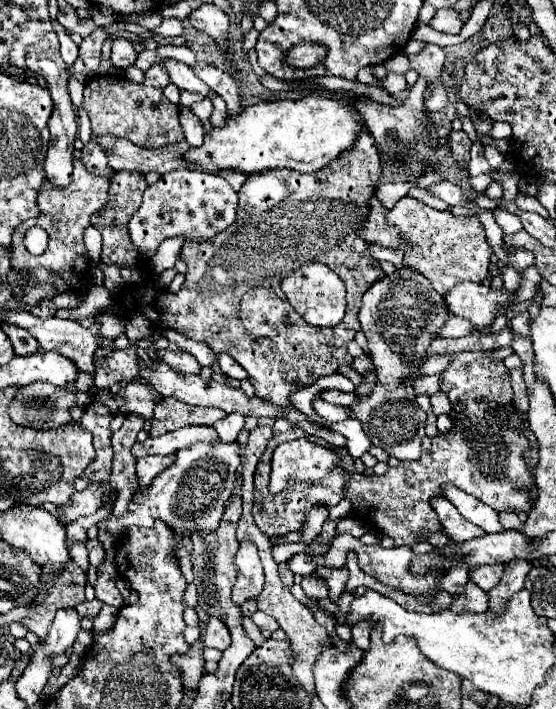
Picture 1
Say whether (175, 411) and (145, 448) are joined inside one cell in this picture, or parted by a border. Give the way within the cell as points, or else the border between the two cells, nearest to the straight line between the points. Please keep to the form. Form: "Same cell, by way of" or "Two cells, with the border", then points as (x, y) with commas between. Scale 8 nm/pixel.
Two cells, with the border (151, 436), (154, 438), (163, 435), (164, 433), (169, 433), (174, 429), (184, 428), (192, 425), (213, 426)

